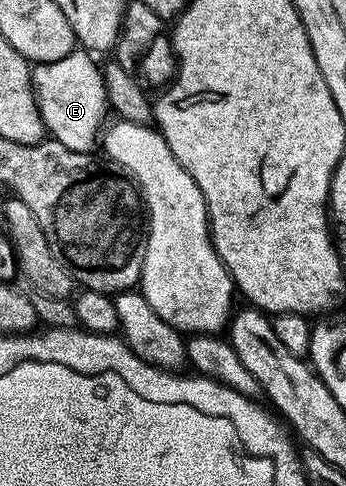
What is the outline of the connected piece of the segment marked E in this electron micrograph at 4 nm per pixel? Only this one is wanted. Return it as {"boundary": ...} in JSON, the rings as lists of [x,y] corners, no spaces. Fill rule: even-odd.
{"boundary":[[[76,49],[68,53],[68,57],[60,57],[60,61],[37,64],[30,73],[45,130],[51,138],[73,152],[89,154],[94,149],[93,146],[97,146],[106,111],[108,115],[102,67],[94,64],[94,59],[93,54]]]}

